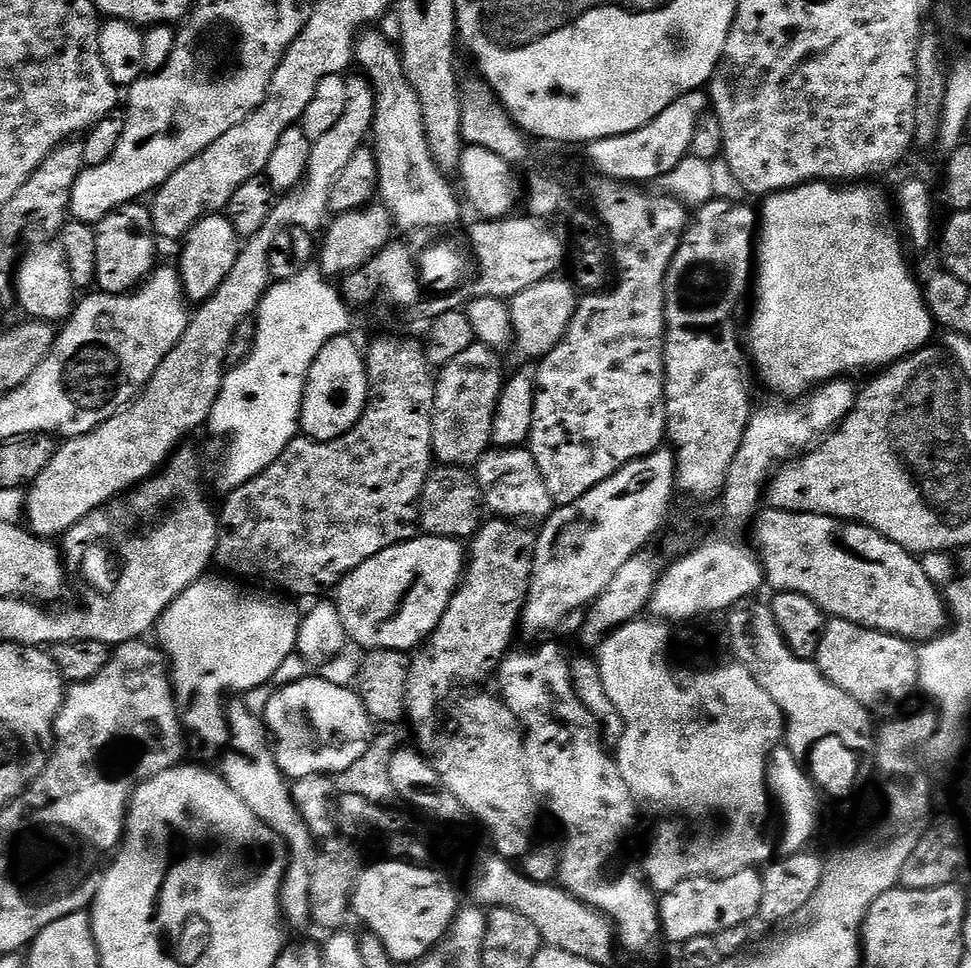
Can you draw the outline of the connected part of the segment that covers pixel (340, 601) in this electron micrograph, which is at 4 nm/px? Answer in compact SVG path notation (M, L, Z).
M417 535L411 540L390 546L386 550L382 550L382 554L374 554L374 558L366 558L366 562L362 562L362 566L355 568L353 572L348 572L346 578L341 580L334 589L334 603L338 614L342 614L342 626L348 631L349 641L353 645L361 644L364 650L373 648L393 648L399 652L415 649L417 646L423 645L431 636L432 631L438 626L438 622L442 618L442 614L446 614L446 606L450 606L452 595L460 587L464 579L464 570L466 567L466 548L459 540L451 540L450 538L438 538L437 536Z

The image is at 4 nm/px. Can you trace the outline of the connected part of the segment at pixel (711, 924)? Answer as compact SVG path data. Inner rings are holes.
M745 870L723 878L684 880L678 886L674 886L674 890L663 893L659 906L660 926L667 939L669 936L672 940L683 942L699 936L717 936L720 932L747 925L747 920L755 921L759 917L762 906L762 876L759 871Z

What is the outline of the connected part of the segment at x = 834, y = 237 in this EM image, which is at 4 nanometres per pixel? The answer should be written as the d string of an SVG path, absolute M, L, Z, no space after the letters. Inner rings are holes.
M828 182L800 184L784 192L773 192L763 201L764 209L758 212L758 243L754 248L754 300L752 321L746 324L746 348L754 365L755 375L780 398L803 398L809 392L825 382L847 377L847 372L860 372L863 368L883 370L909 356L929 347L934 329L932 311L924 298L922 284L912 277L908 269L908 260L904 257L904 248L892 229L892 220L888 217L888 200L876 188L852 188L856 186L833 186Z

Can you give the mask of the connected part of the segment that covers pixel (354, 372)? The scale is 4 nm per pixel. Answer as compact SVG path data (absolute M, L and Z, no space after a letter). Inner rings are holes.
M351 335L336 336L326 342L310 366L300 407L300 426L307 439L337 440L360 421L368 401L368 371L364 365L365 353L352 339Z

